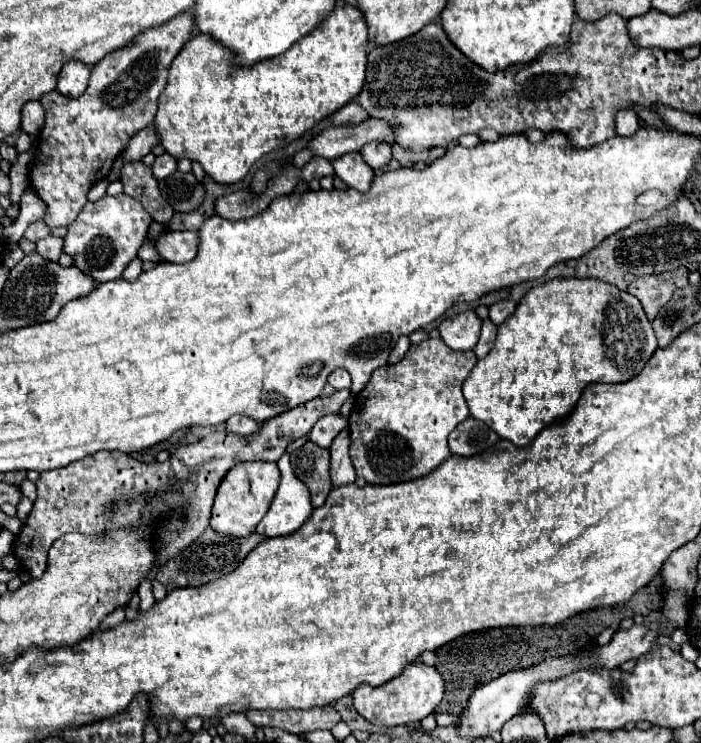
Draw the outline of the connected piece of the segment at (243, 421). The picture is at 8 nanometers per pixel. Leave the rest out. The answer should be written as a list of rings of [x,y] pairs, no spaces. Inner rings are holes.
[[[232,416],[230,420],[226,420],[224,428],[226,428],[226,432],[230,432],[230,434],[252,436],[252,434],[256,434],[256,432],[260,430],[260,424],[254,422],[252,418],[248,418],[248,416]]]

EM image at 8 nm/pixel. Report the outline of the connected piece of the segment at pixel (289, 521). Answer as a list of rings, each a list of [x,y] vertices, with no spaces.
[[[284,454],[278,460],[278,468],[282,474],[280,488],[278,488],[266,516],[262,518],[262,522],[256,528],[256,532],[266,538],[294,534],[304,524],[304,520],[310,518],[310,514],[314,510],[310,504],[310,490],[306,490],[306,484],[302,484],[302,480],[298,480],[298,476],[294,476],[288,454]]]

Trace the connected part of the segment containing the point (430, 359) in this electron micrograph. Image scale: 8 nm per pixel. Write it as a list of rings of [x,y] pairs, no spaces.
[[[428,338],[420,344],[412,344],[398,364],[386,364],[374,370],[366,388],[356,394],[348,418],[350,460],[356,474],[370,484],[398,484],[436,470],[452,454],[448,448],[450,432],[470,416],[468,404],[462,396],[462,382],[468,378],[476,362],[478,358],[472,350],[456,352],[448,348],[442,338]]]

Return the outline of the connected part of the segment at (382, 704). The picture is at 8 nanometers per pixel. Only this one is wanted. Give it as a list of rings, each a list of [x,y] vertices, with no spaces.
[[[412,662],[404,668],[404,672],[382,686],[362,684],[352,692],[354,708],[360,716],[376,726],[410,726],[434,714],[434,708],[440,704],[444,696],[444,680],[436,668],[424,666],[420,662]]]

